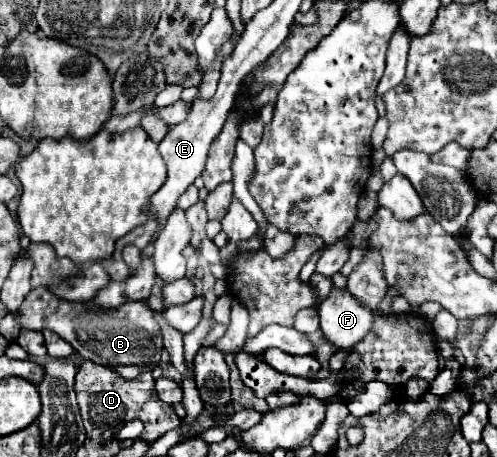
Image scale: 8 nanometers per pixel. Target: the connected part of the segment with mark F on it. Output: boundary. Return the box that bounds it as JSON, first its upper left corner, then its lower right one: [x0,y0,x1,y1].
[318,289,374,349]

